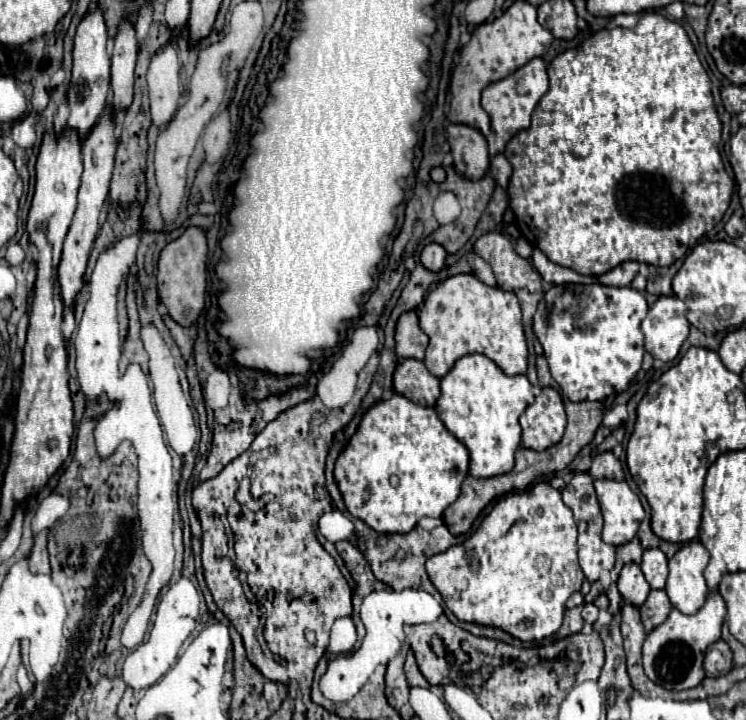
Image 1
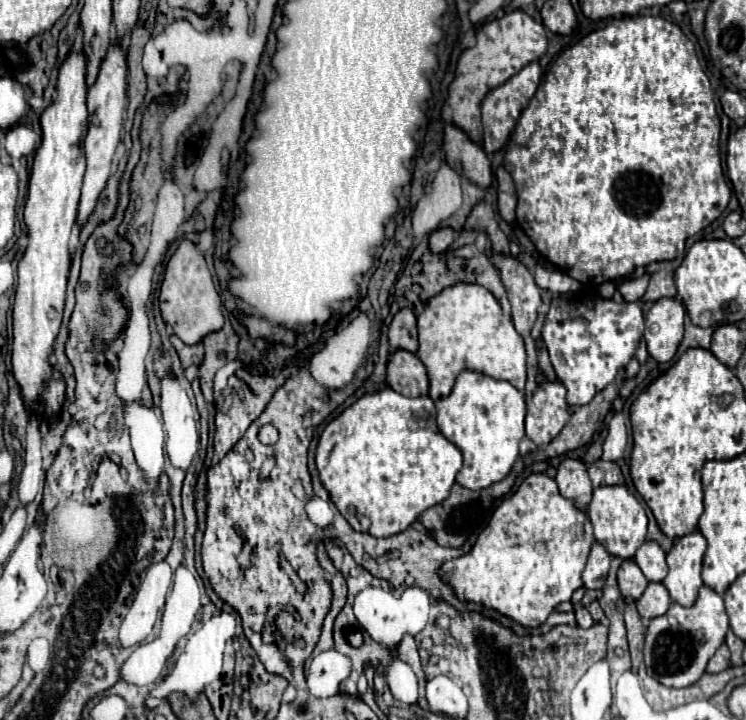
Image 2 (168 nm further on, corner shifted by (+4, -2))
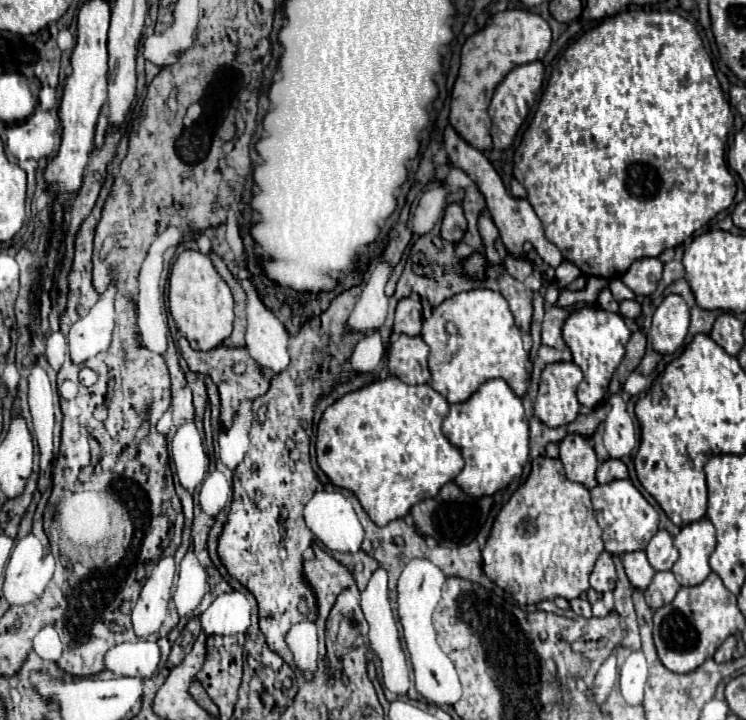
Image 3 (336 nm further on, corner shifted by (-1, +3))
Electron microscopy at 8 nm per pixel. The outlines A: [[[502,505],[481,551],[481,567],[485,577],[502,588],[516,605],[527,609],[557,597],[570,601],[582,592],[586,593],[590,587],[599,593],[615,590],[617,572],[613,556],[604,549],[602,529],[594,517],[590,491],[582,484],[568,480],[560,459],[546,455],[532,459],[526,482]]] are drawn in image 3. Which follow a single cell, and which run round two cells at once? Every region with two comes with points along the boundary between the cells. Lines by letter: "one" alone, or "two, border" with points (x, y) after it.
A: two, border (604, 549), (596, 558), (589, 573), (588, 582), (591, 586)

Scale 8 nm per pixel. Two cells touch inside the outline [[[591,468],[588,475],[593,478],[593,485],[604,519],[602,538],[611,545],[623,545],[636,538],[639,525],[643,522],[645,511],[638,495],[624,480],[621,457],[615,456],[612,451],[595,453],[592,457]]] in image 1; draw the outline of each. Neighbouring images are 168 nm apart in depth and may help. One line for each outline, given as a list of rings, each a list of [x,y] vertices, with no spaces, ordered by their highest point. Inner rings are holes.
[[[611,450],[604,453],[595,453],[592,460],[588,475],[593,480],[597,478],[624,480],[622,459],[615,456]]]
[[[597,478],[593,481],[604,519],[602,538],[611,545],[623,545],[636,538],[645,511],[638,495],[625,480]]]

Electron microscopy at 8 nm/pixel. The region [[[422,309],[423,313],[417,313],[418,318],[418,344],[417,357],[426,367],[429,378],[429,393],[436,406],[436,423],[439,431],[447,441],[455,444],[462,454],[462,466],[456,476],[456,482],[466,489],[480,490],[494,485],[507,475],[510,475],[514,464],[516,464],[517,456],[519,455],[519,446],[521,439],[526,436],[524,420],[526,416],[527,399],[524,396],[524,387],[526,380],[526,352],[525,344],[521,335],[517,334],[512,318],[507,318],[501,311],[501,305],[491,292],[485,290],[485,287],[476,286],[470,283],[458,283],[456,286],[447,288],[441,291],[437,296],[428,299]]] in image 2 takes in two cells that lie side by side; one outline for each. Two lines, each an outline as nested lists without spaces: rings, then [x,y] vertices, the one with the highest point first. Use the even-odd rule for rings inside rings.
[[[458,283],[456,286],[452,286],[447,288],[446,290],[441,291],[437,296],[428,299],[425,305],[423,305],[422,309],[425,309],[423,313],[417,313],[418,318],[418,344],[419,348],[417,348],[417,357],[423,365],[426,367],[427,375],[429,378],[429,393],[428,397],[431,397],[433,401],[438,401],[443,397],[448,397],[451,394],[453,387],[455,386],[455,381],[457,380],[458,375],[463,371],[474,371],[477,373],[482,373],[482,375],[487,375],[488,377],[493,377],[493,379],[507,381],[511,383],[513,387],[517,390],[524,392],[525,380],[526,380],[526,352],[525,352],[525,344],[521,335],[517,334],[517,330],[514,327],[512,318],[507,318],[503,315],[503,311],[501,311],[501,305],[498,303],[498,300],[491,292],[485,290],[485,287],[476,286],[470,283]]]
[[[463,371],[458,375],[451,394],[435,402],[436,423],[447,441],[455,444],[462,454],[462,466],[456,482],[466,489],[480,490],[494,485],[510,475],[519,455],[521,439],[526,436],[524,420],[527,399],[524,392],[517,390],[511,383],[482,375],[474,371]]]

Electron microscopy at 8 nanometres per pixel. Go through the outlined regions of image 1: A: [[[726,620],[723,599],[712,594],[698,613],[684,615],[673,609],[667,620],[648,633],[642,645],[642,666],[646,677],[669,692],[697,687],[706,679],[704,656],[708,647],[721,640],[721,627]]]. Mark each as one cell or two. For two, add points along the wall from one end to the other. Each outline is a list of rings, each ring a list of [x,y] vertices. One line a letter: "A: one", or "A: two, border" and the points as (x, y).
A: one

